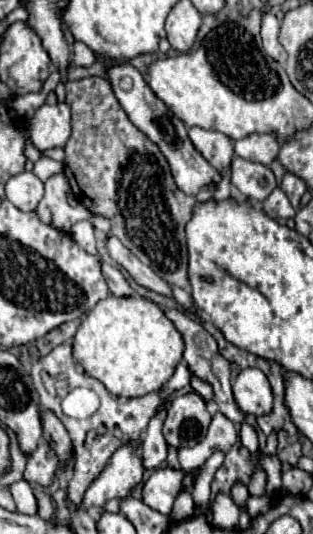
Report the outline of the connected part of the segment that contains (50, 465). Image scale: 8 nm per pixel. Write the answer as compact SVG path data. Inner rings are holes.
M38 444L38 448L30 454L28 464L26 464L26 472L24 472L24 480L26 482L34 482L42 488L48 488L54 480L58 468L58 460L56 454L50 450L48 444Z

